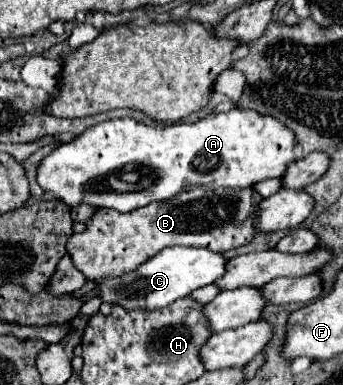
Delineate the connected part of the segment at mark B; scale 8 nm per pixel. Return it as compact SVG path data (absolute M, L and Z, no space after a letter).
M195 187L167 201L151 203L129 213L119 213L115 209L99 209L95 217L87 221L87 231L75 233L71 241L67 241L67 253L73 257L77 269L91 281L131 273L165 247L207 247L211 251L225 253L229 249L253 241L257 233L255 219L259 219L261 201L263 197L253 187Z

